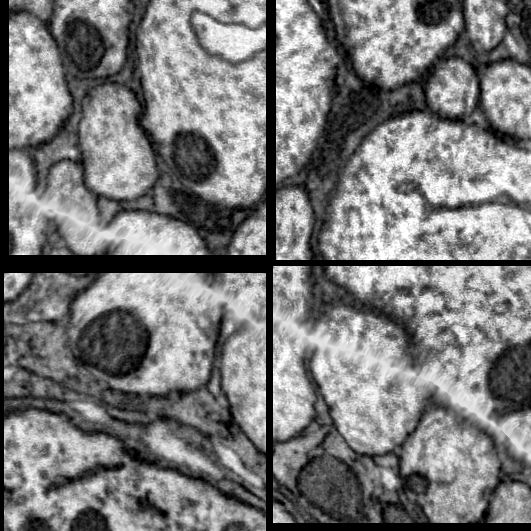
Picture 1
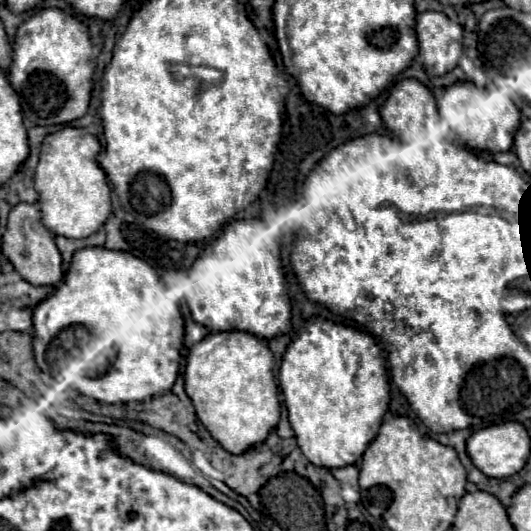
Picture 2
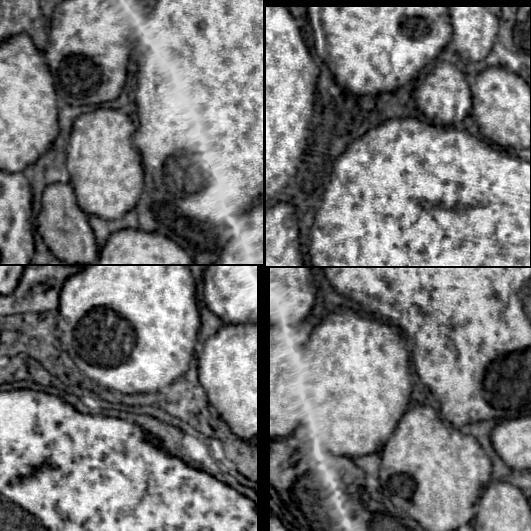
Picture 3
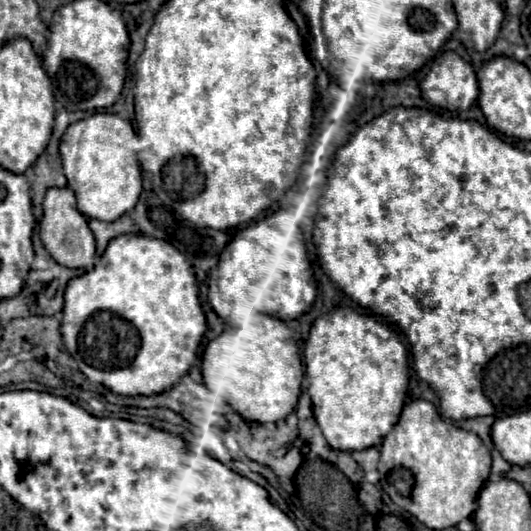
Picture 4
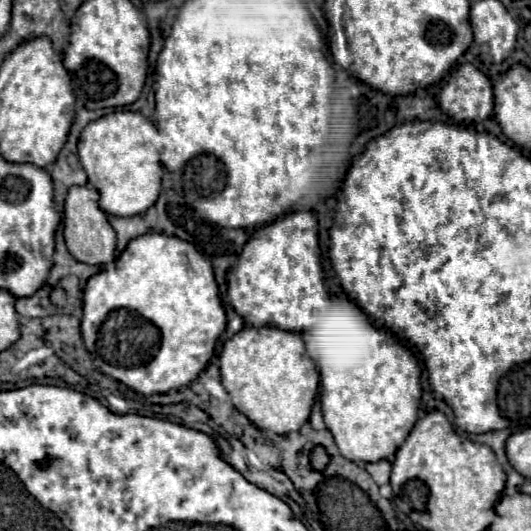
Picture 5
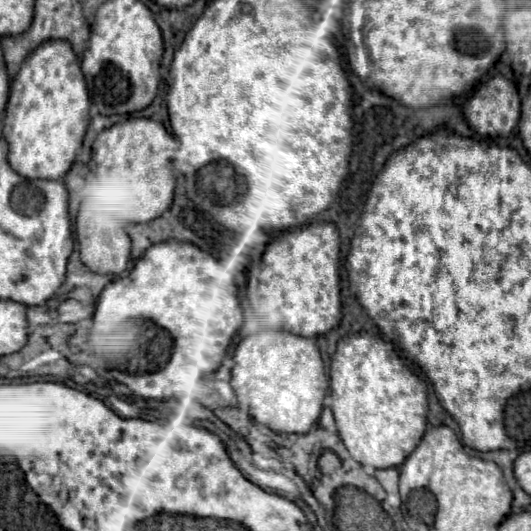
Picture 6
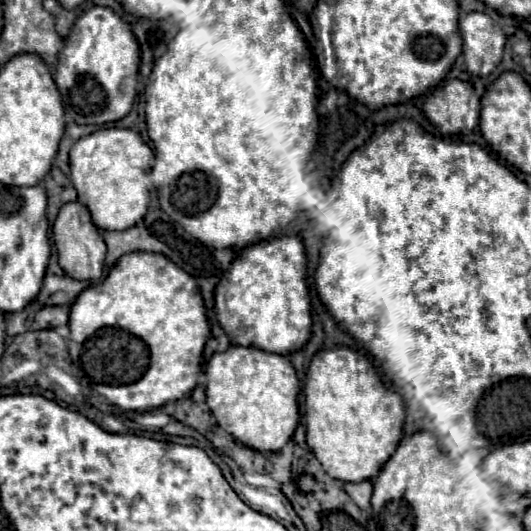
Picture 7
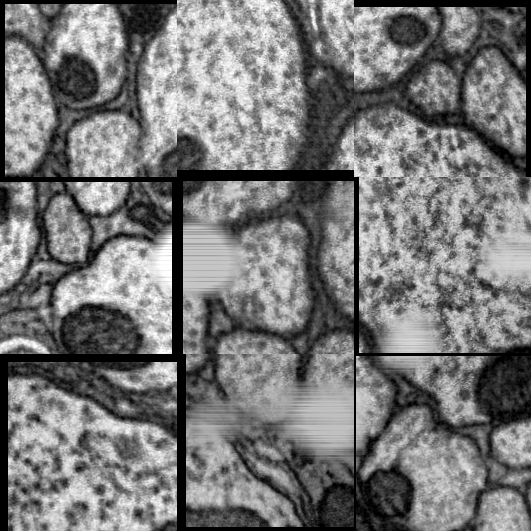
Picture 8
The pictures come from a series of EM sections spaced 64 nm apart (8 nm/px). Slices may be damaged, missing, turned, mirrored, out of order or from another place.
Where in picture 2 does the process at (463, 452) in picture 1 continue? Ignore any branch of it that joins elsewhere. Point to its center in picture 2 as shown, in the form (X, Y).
(428, 481)

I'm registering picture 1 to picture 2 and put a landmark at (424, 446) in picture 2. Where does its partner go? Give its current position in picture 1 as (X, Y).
(460, 436)

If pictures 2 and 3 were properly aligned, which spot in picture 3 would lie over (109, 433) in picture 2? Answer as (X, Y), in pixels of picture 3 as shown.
(124, 423)

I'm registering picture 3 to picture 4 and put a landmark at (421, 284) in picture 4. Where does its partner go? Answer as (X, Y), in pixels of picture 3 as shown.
(421, 289)

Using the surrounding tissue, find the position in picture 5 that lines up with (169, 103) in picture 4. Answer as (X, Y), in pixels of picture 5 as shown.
(190, 101)

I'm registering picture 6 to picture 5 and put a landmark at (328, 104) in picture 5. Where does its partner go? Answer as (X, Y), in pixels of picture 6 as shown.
(350, 116)

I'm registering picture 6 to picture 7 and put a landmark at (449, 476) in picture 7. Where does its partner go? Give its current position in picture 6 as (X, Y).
(470, 469)

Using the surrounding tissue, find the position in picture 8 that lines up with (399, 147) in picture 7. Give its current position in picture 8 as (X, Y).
(389, 134)

